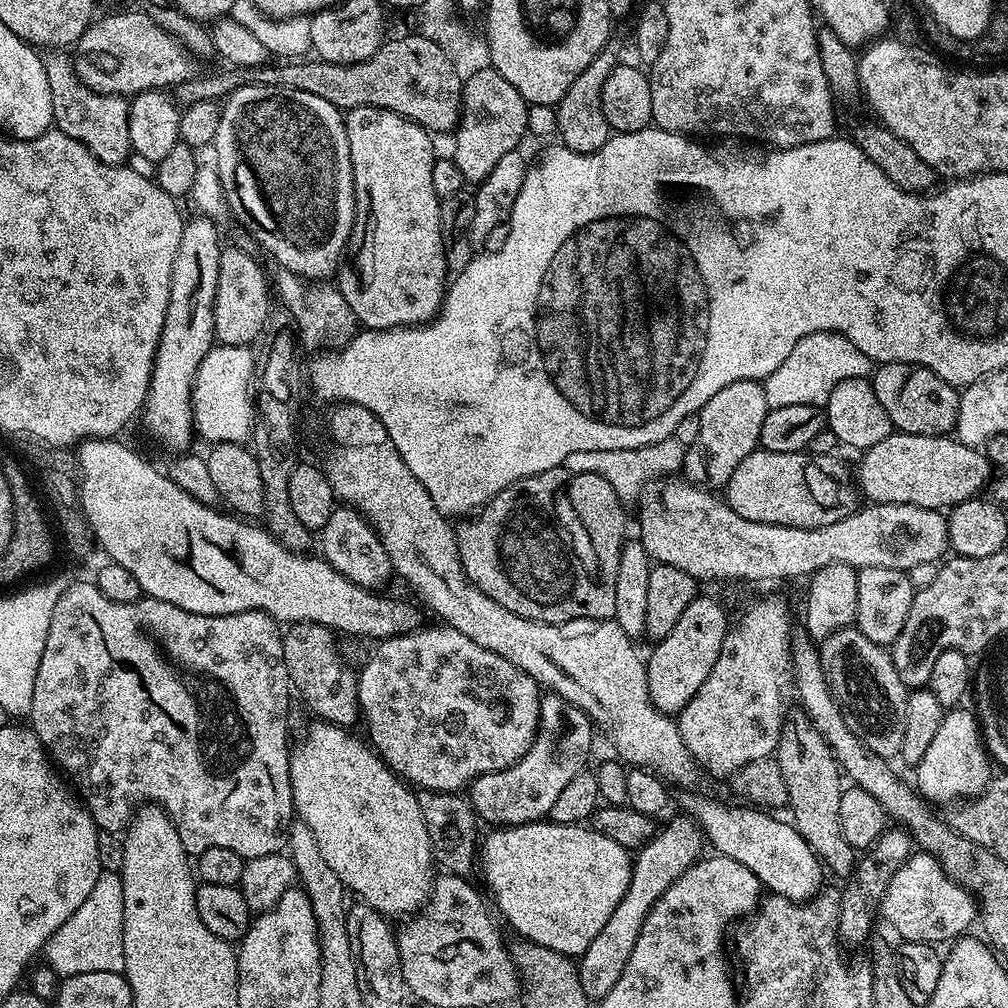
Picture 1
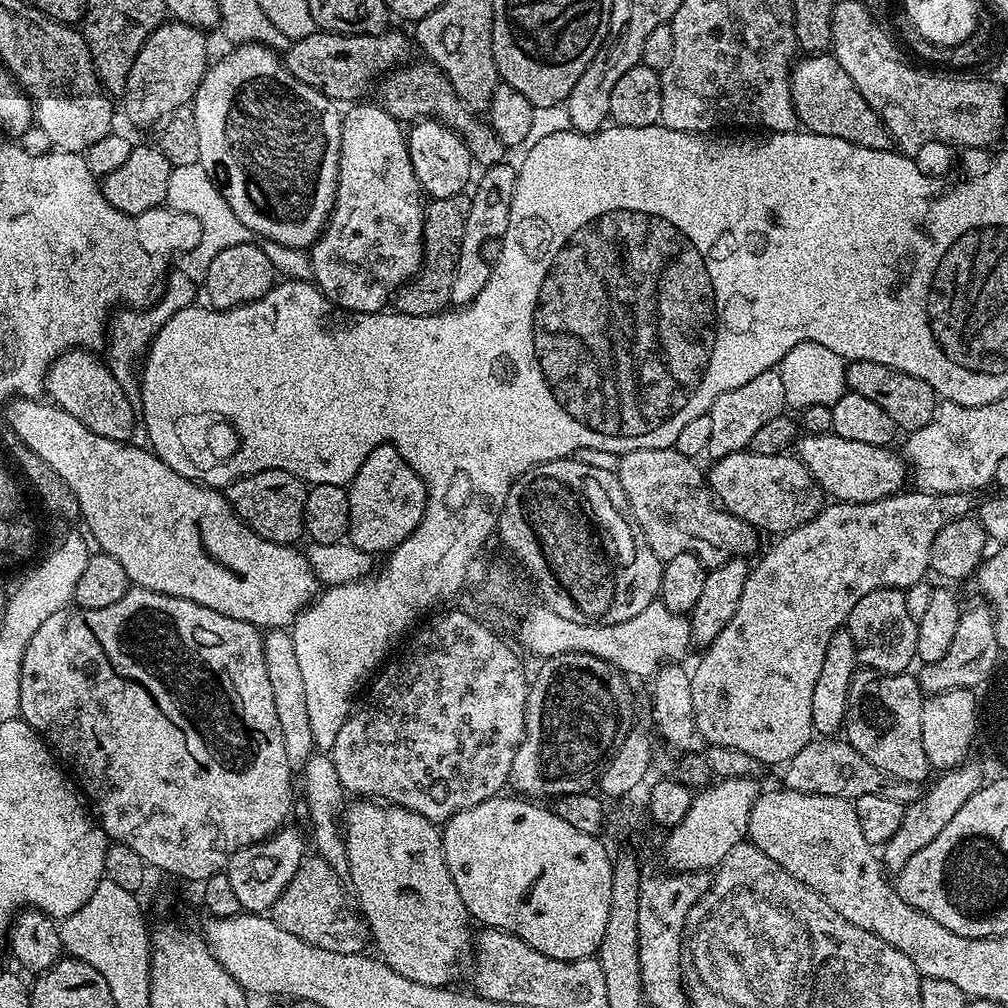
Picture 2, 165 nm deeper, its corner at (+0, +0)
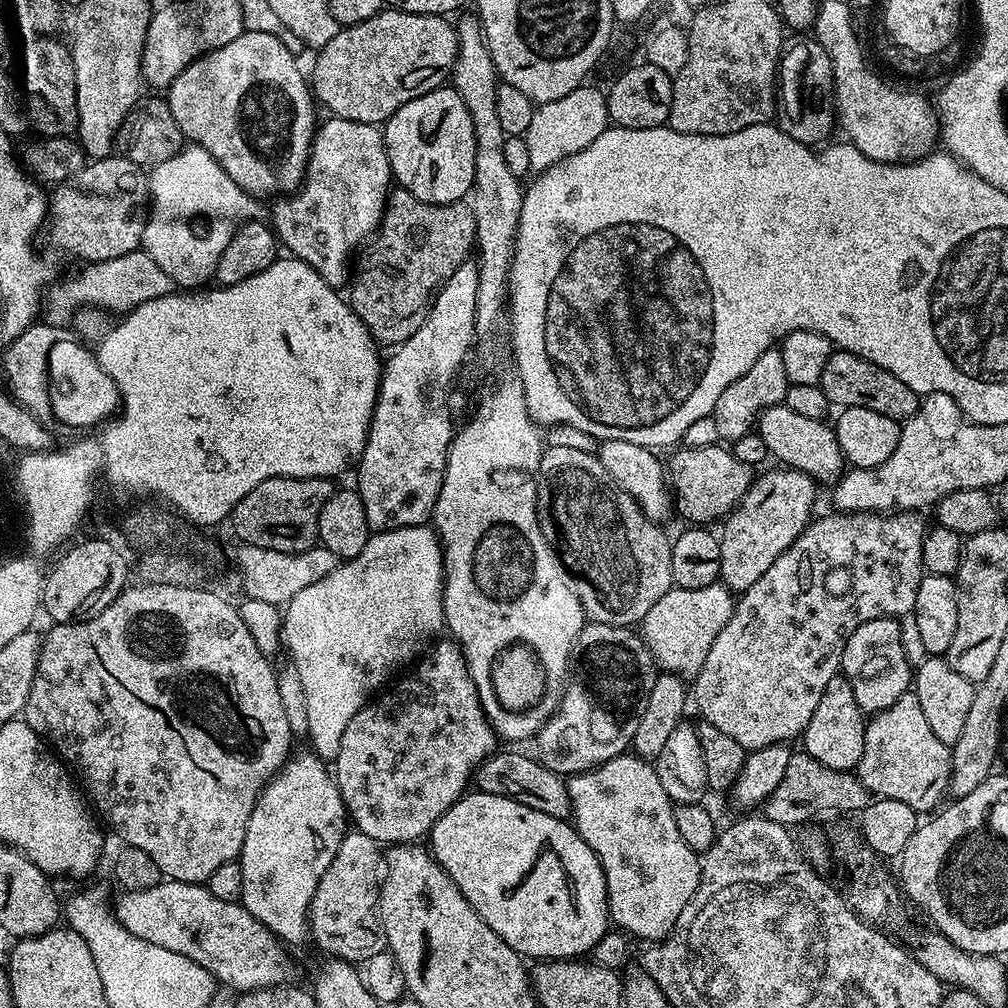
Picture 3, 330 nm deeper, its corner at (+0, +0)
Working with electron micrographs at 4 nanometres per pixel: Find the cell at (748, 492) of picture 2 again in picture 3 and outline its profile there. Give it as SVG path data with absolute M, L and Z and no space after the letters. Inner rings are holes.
M711 444L701 448L681 447L676 451L680 452L673 454L672 464L670 460L670 484L674 489L675 511L679 515L681 512L688 519L688 522L696 526L707 525L709 523L707 520L718 519L717 521L719 521L721 518L727 517L729 512L733 512L740 504L740 499L746 494L746 490L752 484L754 479L753 465L740 462L733 452L720 444Z

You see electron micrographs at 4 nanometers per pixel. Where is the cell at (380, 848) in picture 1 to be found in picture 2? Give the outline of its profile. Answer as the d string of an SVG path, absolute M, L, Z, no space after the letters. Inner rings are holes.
M356 798L351 802L353 804L350 805L349 803L342 812L344 840L346 852L349 855L350 884L351 887L356 887L356 896L360 899L358 908L362 913L364 923L368 925L370 940L374 948L376 944L377 950L375 949L375 951L378 953L379 959L383 960L385 964L389 964L398 974L402 974L402 978L410 978L410 982L422 982L426 986L434 986L435 988L451 985L453 983L451 980L460 972L460 963L467 956L469 959L470 953L473 951L474 931L472 932L471 926L473 927L473 925L470 923L466 906L454 886L454 878L450 878L450 870L446 866L444 837L441 829L433 821L427 820L422 814L400 808L397 804L377 802L372 798Z

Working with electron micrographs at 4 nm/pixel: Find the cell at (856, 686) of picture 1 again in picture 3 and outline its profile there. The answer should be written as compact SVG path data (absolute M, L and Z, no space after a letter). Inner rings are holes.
M915 691L904 692L886 710L875 713L865 723L862 758L854 772L868 794L906 802L906 806L920 814L931 813L937 807L936 800L945 799L944 792L946 796L950 788L952 750L930 730Z

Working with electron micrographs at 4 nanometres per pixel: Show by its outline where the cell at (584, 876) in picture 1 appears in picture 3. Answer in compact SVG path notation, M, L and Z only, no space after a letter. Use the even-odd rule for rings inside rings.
M472 790L461 796L454 806L450 806L450 810L446 810L446 814L442 814L442 818L438 818L438 822L432 827L430 833L431 840L432 855L436 857L442 870L446 870L446 874L450 874L450 878L456 883L458 890L462 890L466 902L470 902L470 906L474 906L478 918L482 918L482 922L486 922L486 926L490 926L490 930L494 930L494 934L498 934L498 938L502 938L502 942L506 942L506 946L513 948L520 957L533 956L533 961L536 962L580 958L585 955L583 952L591 953L603 938L604 933L609 931L608 891L600 860L594 854L594 850L590 850L588 843L576 833L575 827L568 820L550 818L550 814L542 814L542 810L530 810L530 806L522 806L522 802L514 802L510 798Z

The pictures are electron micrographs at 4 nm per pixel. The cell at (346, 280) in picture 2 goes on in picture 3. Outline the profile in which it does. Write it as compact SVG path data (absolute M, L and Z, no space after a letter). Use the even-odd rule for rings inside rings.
M332 116L316 129L303 184L295 194L277 199L273 203L276 205L272 208L270 227L275 232L277 241L283 247L285 244L295 259L306 262L306 266L313 268L331 288L340 290L350 280L348 259L351 258L352 251L360 243L363 245L379 228L380 219L384 216L384 207L388 204L388 197L393 188L394 177L390 158L386 154L383 131L374 124L350 122L346 118Z

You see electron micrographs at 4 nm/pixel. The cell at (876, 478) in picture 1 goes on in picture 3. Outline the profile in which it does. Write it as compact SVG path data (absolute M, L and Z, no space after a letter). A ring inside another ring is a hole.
M776 404L760 415L758 431L766 442L769 453L773 457L777 456L781 465L797 468L817 482L835 482L845 471L846 459L835 431L826 425L824 420L806 418L803 414L794 414L794 410L790 410L785 404Z

